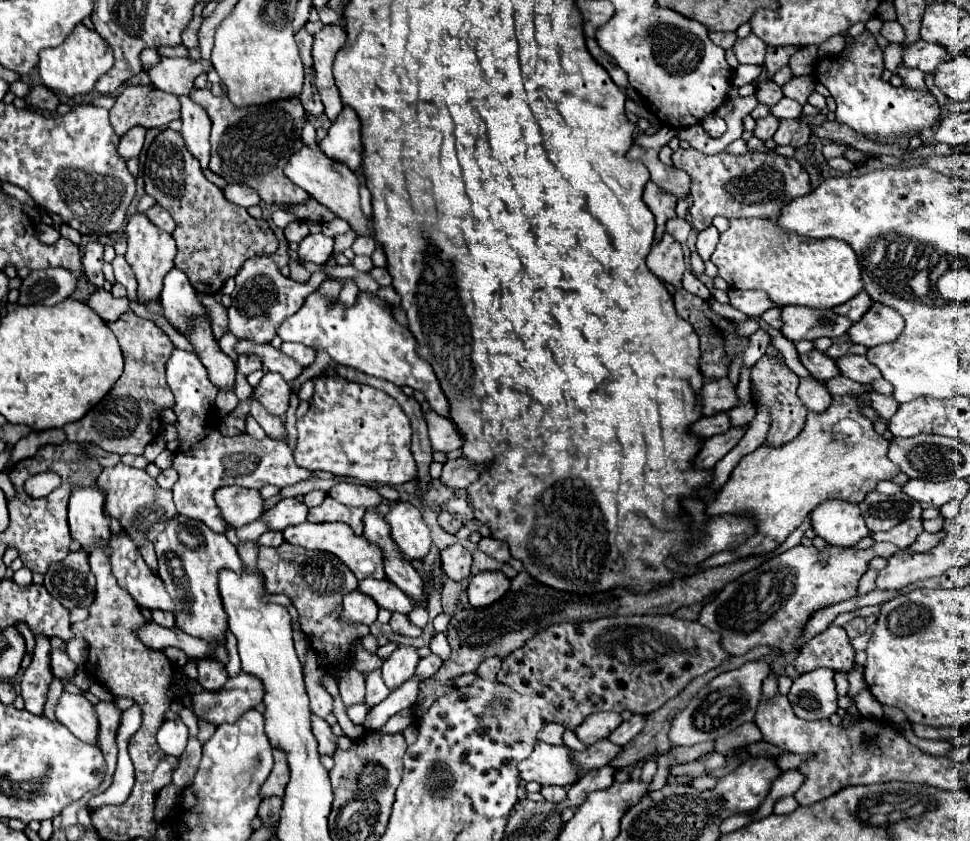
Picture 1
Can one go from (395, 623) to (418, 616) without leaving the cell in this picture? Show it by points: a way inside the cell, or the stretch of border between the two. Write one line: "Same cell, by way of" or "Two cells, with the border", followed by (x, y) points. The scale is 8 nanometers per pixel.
Two cells, with the border (408, 615), (411, 624), (414, 624), (419, 628), (423, 628)

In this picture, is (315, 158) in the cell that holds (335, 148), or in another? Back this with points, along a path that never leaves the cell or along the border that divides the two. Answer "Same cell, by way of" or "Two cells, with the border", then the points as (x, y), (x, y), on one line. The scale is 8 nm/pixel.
Two cells, with the border (318, 145), (326, 156), (345, 164), (350, 170), (355, 171)

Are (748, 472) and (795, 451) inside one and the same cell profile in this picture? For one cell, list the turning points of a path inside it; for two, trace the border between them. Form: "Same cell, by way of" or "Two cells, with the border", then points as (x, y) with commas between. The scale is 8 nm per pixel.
Same cell, by way of (779, 472)

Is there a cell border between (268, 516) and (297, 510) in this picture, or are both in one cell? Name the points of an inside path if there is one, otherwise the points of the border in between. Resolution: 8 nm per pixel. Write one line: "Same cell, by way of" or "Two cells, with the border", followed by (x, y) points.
Same cell, by way of (278, 516)

